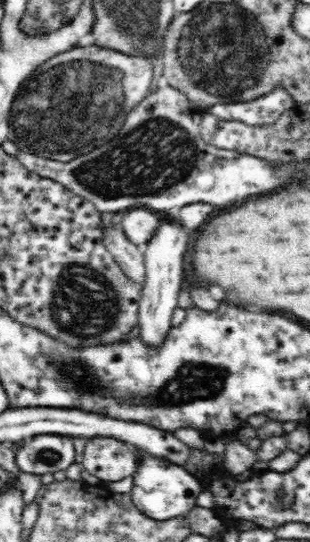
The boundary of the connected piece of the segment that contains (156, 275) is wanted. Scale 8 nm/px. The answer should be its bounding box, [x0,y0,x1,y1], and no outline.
[139,220,188,345]

